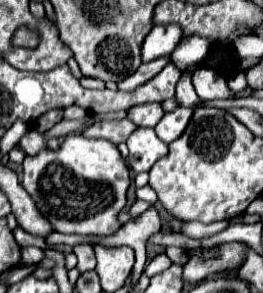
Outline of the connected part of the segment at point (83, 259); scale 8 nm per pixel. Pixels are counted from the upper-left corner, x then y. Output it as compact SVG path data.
M74 245L74 253L78 257L78 271L84 273L88 269L96 267L96 255L94 255L94 247L92 245Z

